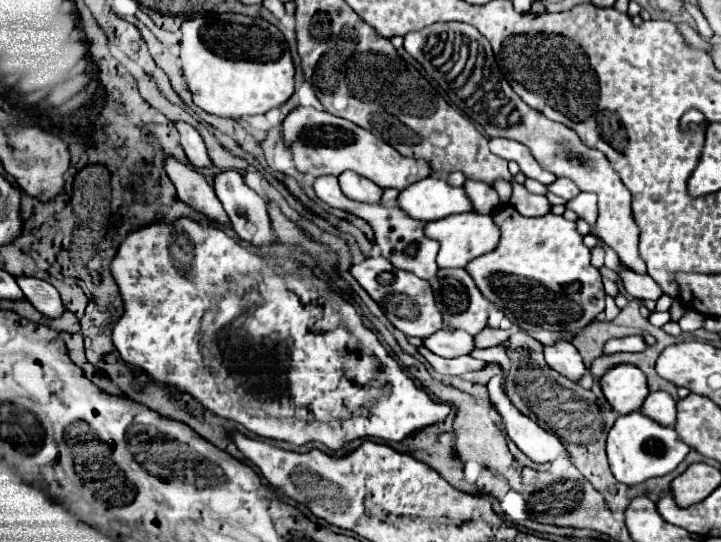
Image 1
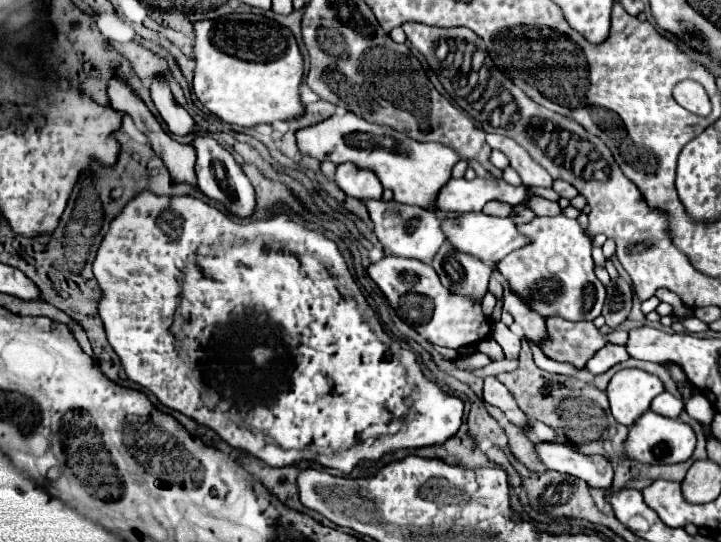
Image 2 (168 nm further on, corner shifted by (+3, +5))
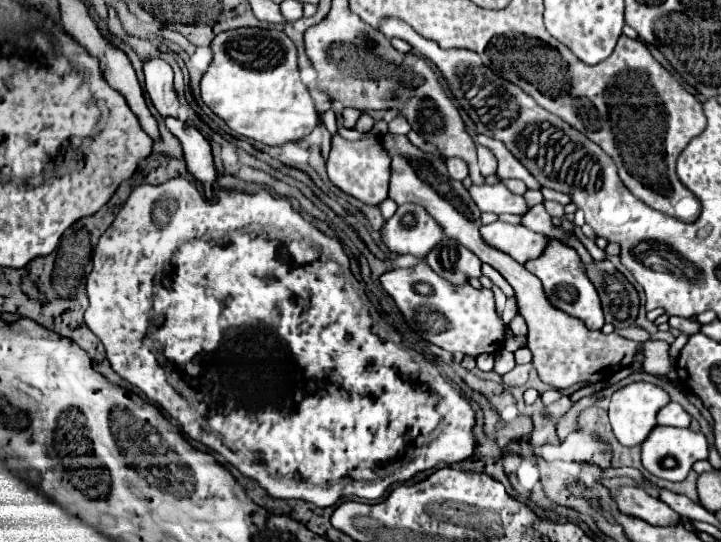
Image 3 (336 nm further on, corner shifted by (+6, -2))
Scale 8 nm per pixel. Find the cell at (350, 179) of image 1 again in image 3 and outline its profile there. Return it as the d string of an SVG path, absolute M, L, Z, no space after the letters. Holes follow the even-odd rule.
M324 113L324 123L332 135L332 151L328 157L328 177L330 181L344 193L360 199L366 205L378 205L388 197L388 181L390 181L390 157L382 153L378 147L378 139L362 139L362 141L346 141L338 135L334 113Z

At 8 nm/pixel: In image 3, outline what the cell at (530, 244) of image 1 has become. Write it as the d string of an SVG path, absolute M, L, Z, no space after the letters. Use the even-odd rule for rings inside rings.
M548 237L546 253L542 253L542 257L538 257L536 261L526 261L524 267L542 281L546 299L556 309L580 319L588 329L602 329L604 315L602 315L602 307L600 307L600 297L598 297L592 281L586 277L586 269L582 269L580 255L576 253L574 247L566 245L564 241L560 241L556 237Z

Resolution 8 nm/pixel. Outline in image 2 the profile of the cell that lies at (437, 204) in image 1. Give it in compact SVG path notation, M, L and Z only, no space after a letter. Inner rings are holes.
M475 178L475 180L451 180L439 194L439 210L443 212L481 212L481 208L491 202L499 200L505 204L519 204L525 196L525 186L511 186L503 178Z

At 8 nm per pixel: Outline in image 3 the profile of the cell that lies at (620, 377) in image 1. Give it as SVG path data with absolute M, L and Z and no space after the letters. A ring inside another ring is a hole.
M636 381L636 383L630 383L630 385L614 391L608 413L610 413L610 423L612 423L612 431L614 431L616 439L626 447L640 445L646 439L646 435L650 433L650 429L656 425L656 413L668 403L670 403L668 393L646 381Z

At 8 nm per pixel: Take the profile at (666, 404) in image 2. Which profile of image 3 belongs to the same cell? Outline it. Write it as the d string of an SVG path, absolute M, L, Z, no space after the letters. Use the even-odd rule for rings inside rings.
M668 403L658 411L658 425L672 425L672 427L688 427L692 417L678 405Z

